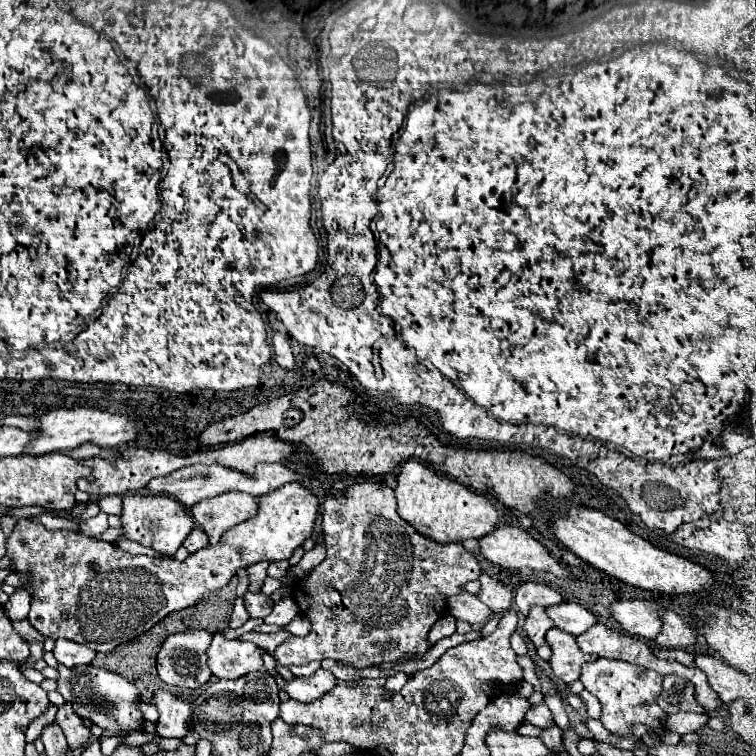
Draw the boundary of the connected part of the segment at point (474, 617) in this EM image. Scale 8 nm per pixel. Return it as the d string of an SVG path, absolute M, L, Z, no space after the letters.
M456 594L448 600L448 610L456 620L464 620L472 626L476 624L484 624L492 618L492 610L474 594Z

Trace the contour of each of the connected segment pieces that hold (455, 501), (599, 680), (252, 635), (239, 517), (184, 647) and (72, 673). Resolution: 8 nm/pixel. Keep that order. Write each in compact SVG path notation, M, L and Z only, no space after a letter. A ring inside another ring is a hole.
M406 460L398 474L396 502L400 516L410 522L420 534L436 542L464 542L468 538L482 538L498 524L498 512L486 494L478 494L460 482L450 480L428 468L420 460Z
M598 658L594 662L588 662L582 666L582 676L580 676L584 688L598 698L602 704L602 724L604 728L614 734L614 736L630 736L632 726L644 724L652 730L660 728L664 730L664 720L666 712L658 706L656 698L662 692L662 676L656 674L654 670L640 668L636 664L628 664L624 660L612 660L612 658Z
M246 632L246 634L242 634L240 638L242 640L252 640L256 646L260 646L260 648L266 648L270 654L276 650L276 646L278 644L282 644L284 640L288 640L292 634L290 632L278 632L278 634L258 634L258 632Z
M228 492L198 502L190 512L208 534L210 544L216 544L226 530L256 516L256 498L244 492Z
M186 630L180 634L168 636L156 658L156 668L158 668L160 680L166 684L172 684L172 686L190 688L190 690L204 686L212 678L212 672L208 670L208 658L206 658L206 650L212 642L212 636L214 634L206 632L206 630L190 630L190 632Z
M58 664L58 692L48 692L50 702L54 702L56 706L64 704L64 698L68 702L72 702L76 706L76 702L80 702L82 706L86 706L84 712L76 712L82 714L82 718L92 720L94 724L102 726L104 730L118 734L124 730L142 730L142 720L144 716L134 708L134 704L140 700L140 692L134 684L130 684L126 678L102 670L102 668L94 668L94 666L80 666L80 668L66 668L62 664ZM74 690L74 696L72 696Z

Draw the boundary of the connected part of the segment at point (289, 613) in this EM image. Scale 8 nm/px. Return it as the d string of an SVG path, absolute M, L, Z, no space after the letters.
M286 596L282 600L278 600L272 608L272 612L264 618L266 624L280 624L280 626L288 626L296 616L300 614L296 600L292 596Z

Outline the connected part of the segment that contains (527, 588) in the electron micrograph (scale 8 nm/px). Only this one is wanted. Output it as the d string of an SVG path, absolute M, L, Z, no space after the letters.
M526 582L516 590L516 598L514 598L518 610L528 616L528 608L532 604L538 606L552 606L552 604L560 604L562 602L562 594L558 590L554 590L548 584L538 584L538 582Z

